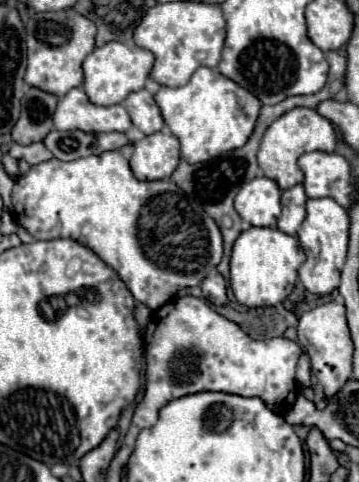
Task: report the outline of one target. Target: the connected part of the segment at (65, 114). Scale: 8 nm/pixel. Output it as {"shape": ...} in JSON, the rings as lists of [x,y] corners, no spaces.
{"shape":[[[78,87],[70,89],[56,105],[56,111],[52,115],[54,127],[58,131],[88,131],[88,133],[100,133],[100,131],[128,131],[132,127],[130,117],[122,105],[110,105],[100,107],[90,103],[86,93]]]}

